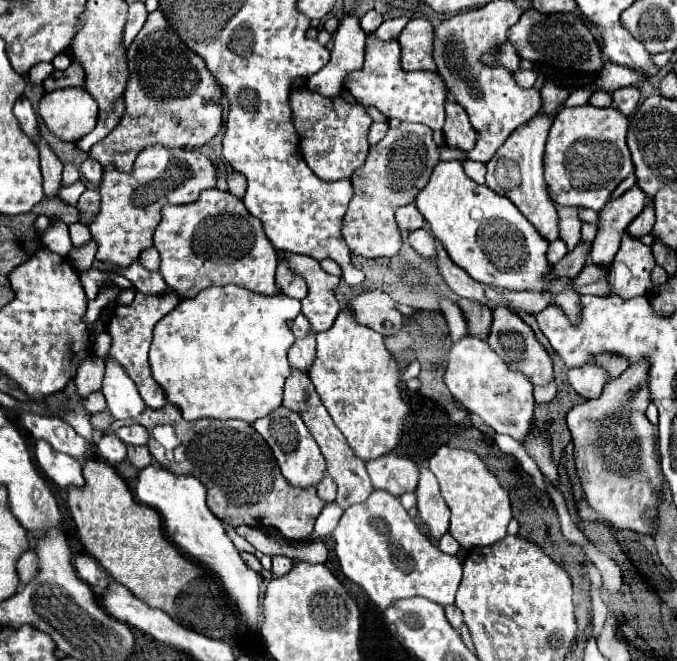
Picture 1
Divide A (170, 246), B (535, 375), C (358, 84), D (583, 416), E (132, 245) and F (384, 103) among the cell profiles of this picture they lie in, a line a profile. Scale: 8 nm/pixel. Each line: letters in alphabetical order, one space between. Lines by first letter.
A
B
C F
D
E

